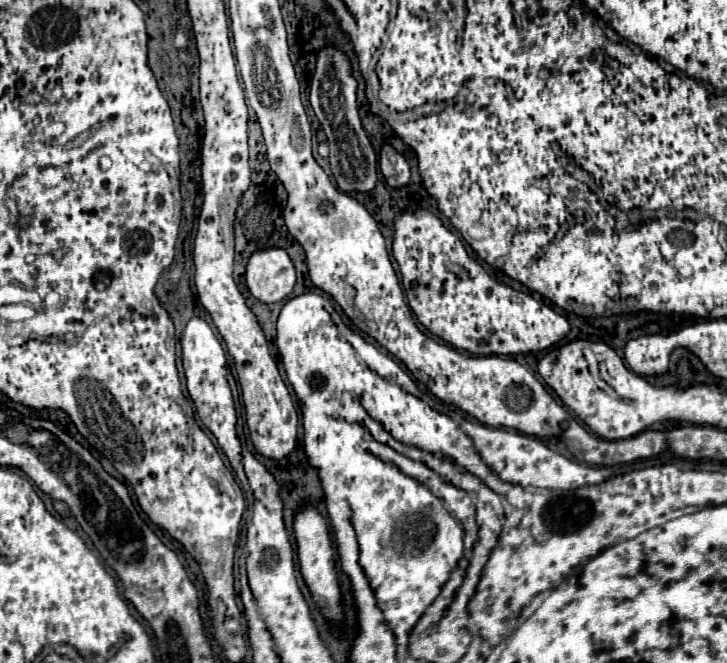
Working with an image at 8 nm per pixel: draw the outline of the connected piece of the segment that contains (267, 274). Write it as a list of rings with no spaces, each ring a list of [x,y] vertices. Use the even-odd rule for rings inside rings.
[[[256,249],[246,263],[246,287],[262,303],[282,301],[296,285],[296,269],[286,249]]]

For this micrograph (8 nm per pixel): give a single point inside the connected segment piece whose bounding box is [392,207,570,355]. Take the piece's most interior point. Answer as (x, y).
(452, 296)

